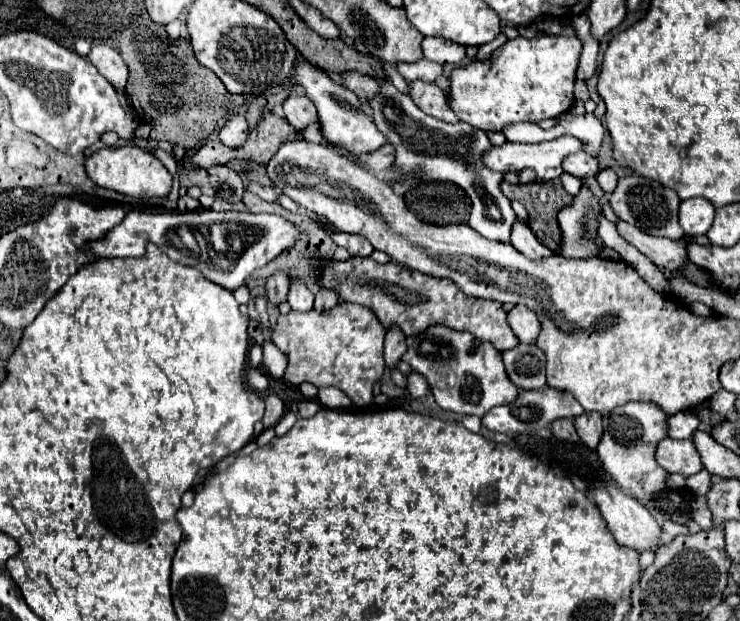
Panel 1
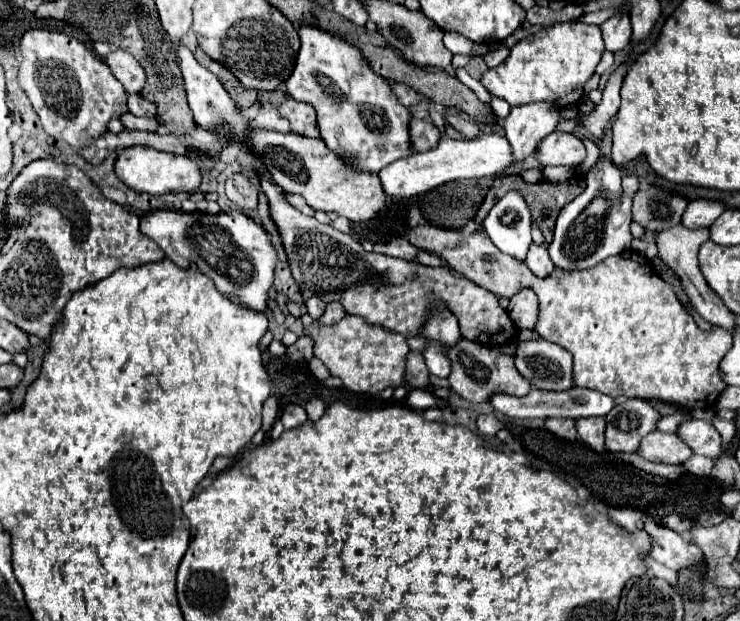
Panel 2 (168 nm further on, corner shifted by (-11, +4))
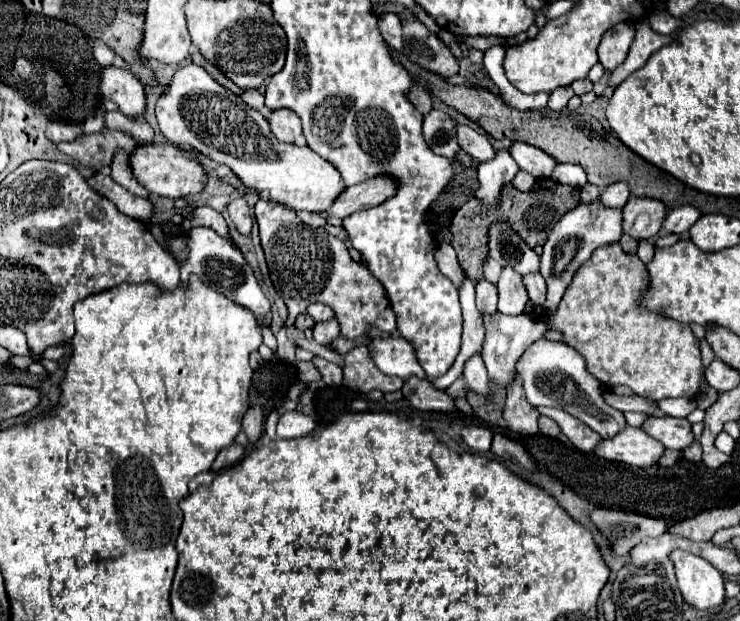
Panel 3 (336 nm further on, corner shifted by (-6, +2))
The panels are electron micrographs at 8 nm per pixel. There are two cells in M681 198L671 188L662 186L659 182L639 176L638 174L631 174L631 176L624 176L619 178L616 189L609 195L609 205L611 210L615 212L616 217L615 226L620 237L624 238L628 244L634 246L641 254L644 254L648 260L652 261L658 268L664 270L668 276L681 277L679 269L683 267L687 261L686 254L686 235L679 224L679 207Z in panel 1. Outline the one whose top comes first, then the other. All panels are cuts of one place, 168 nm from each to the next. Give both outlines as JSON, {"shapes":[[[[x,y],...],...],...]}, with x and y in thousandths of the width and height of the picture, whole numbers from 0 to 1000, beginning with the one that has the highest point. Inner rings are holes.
{"shapes":[[[[858,279],[836,287],[832,304],[823,314],[823,330],[836,354],[859,364],[870,377],[912,388],[927,382],[918,361],[919,329],[920,319],[911,306]]],[[[831,356],[831,364],[838,382],[843,383],[849,393],[857,396],[876,419],[881,420],[889,432],[897,435],[903,444],[920,446],[918,433],[928,420],[927,382],[912,388],[903,383],[878,380],[870,377],[859,364],[843,357]]]]}

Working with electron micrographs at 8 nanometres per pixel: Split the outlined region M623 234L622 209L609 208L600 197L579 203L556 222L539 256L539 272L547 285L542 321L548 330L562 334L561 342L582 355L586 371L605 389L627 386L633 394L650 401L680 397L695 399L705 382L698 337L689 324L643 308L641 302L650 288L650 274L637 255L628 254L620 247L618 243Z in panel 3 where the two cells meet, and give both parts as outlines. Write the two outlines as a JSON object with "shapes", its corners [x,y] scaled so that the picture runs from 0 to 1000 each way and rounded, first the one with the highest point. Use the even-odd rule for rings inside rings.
{"shapes":[[[[811,317],[795,327],[782,327],[751,357],[728,412],[728,438],[739,459],[739,480],[734,490],[735,507],[743,507],[750,499],[777,441],[792,420],[799,419],[801,406],[808,399],[836,391],[842,377],[841,337],[823,335]]],[[[832,391],[803,404],[799,419],[792,420],[777,441],[750,499],[743,507],[735,507],[732,517],[741,531],[759,538],[758,551],[786,572],[792,597],[818,626],[847,622],[855,634],[878,646],[919,639],[939,643],[953,615],[943,543],[931,522],[869,496],[866,486],[878,464],[878,441],[861,411],[846,407],[838,396]]]]}

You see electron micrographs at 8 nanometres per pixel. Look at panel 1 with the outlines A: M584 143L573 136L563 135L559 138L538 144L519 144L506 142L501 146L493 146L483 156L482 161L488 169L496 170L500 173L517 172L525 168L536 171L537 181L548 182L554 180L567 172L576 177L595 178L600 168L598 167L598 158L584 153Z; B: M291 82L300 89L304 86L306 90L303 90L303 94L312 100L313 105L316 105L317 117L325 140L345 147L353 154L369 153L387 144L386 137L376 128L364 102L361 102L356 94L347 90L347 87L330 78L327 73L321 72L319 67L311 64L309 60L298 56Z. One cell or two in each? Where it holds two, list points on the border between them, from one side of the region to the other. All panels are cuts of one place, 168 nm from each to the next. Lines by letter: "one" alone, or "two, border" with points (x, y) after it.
A: two, border (582, 151), (570, 153), (561, 162), (563, 171)
B: one

